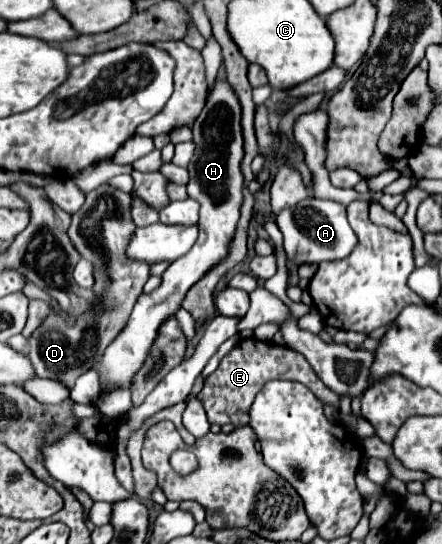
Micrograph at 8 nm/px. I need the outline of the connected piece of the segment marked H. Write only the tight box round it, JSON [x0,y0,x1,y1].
[100,81,244,389]

